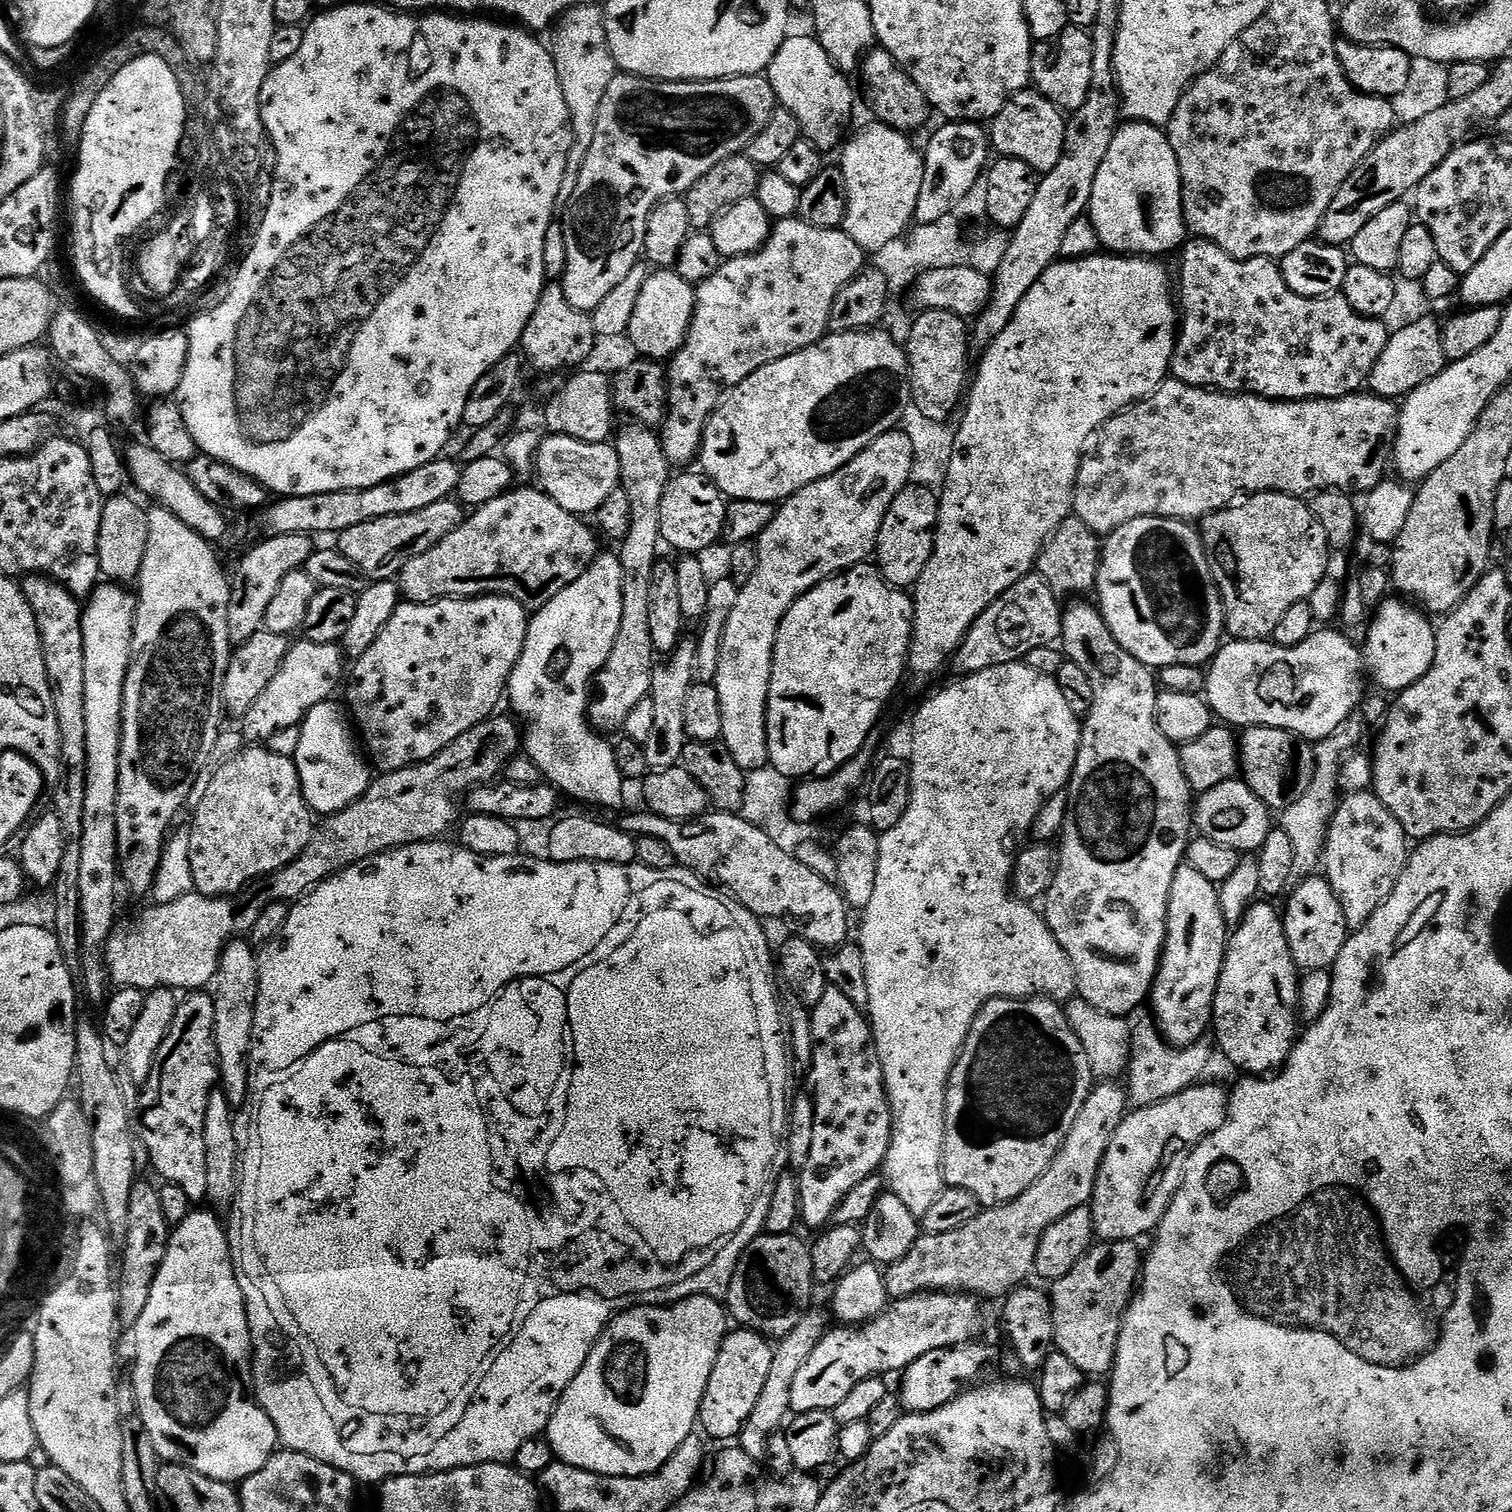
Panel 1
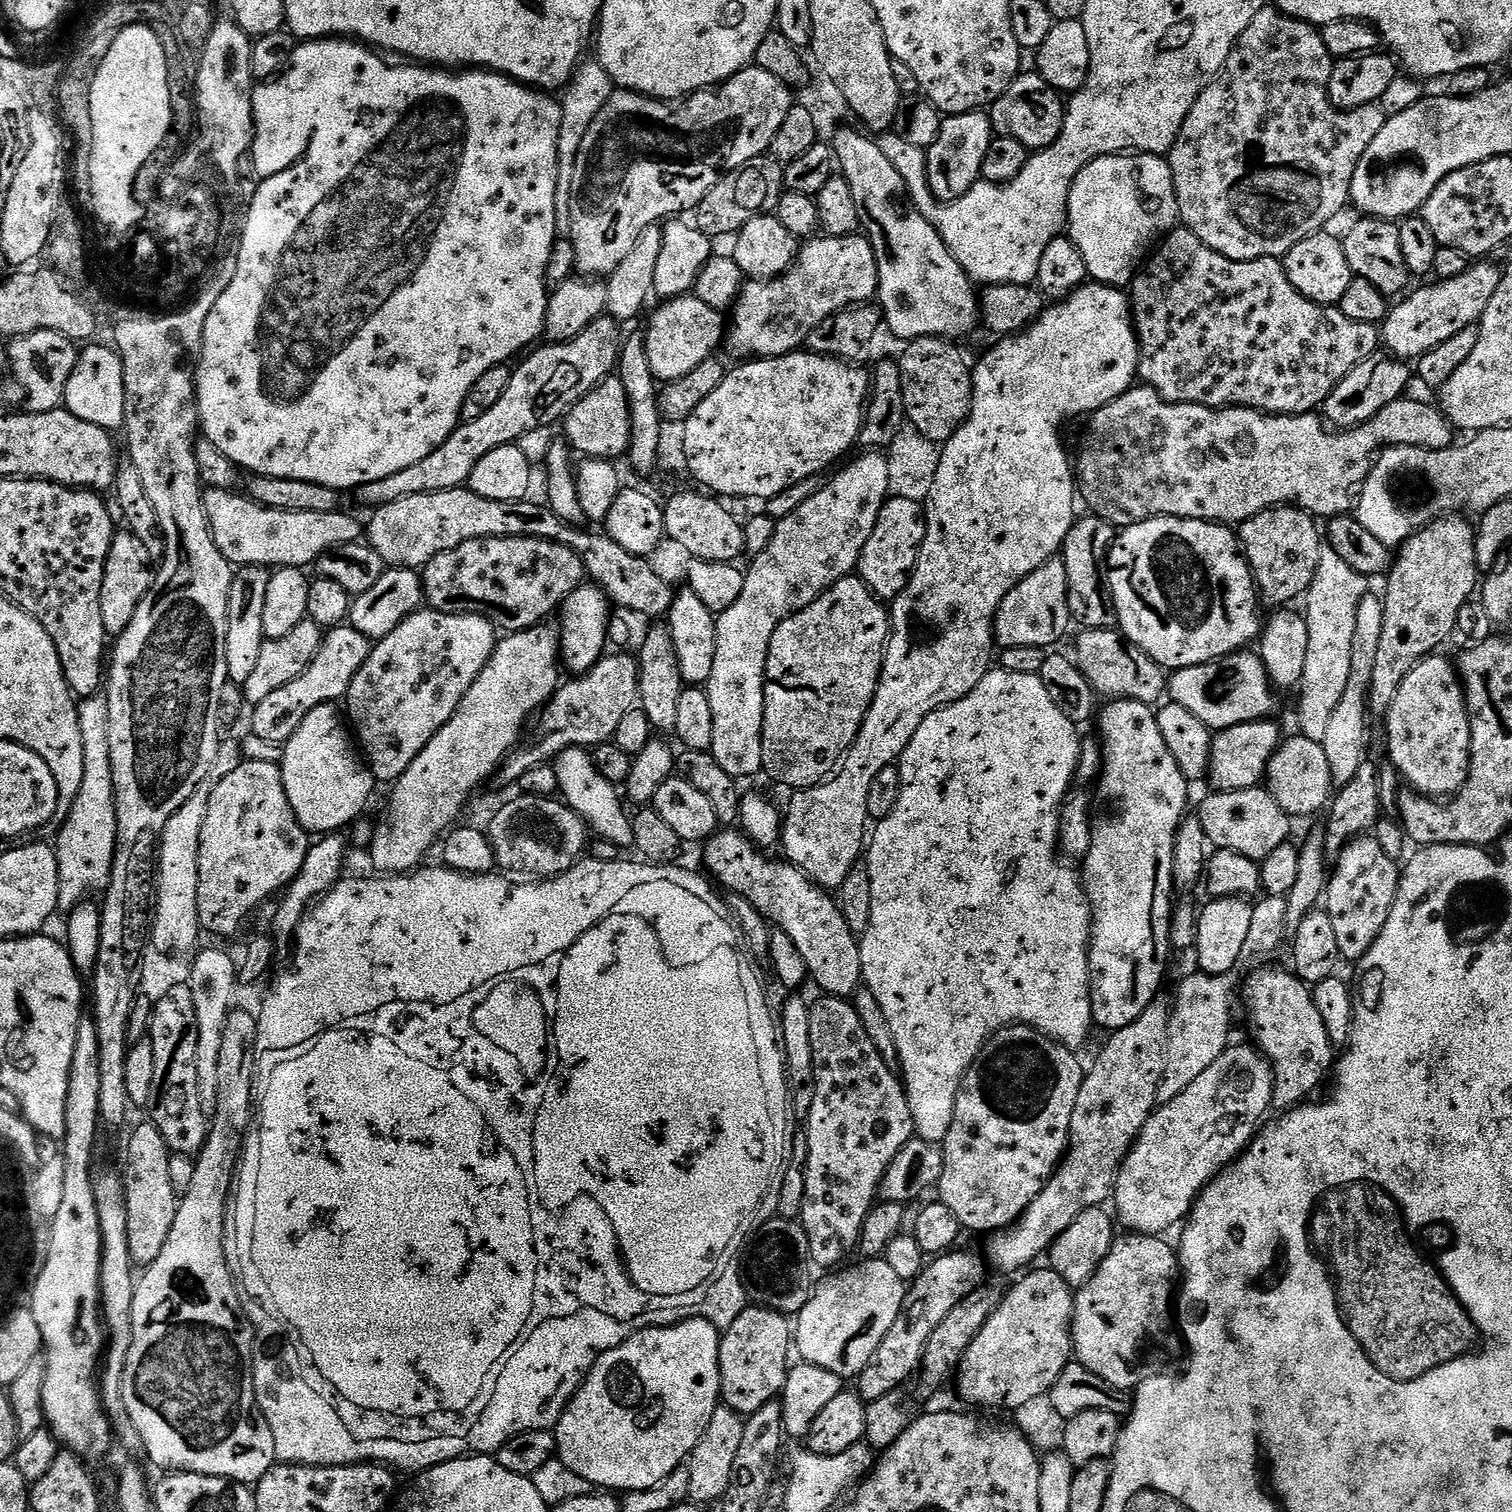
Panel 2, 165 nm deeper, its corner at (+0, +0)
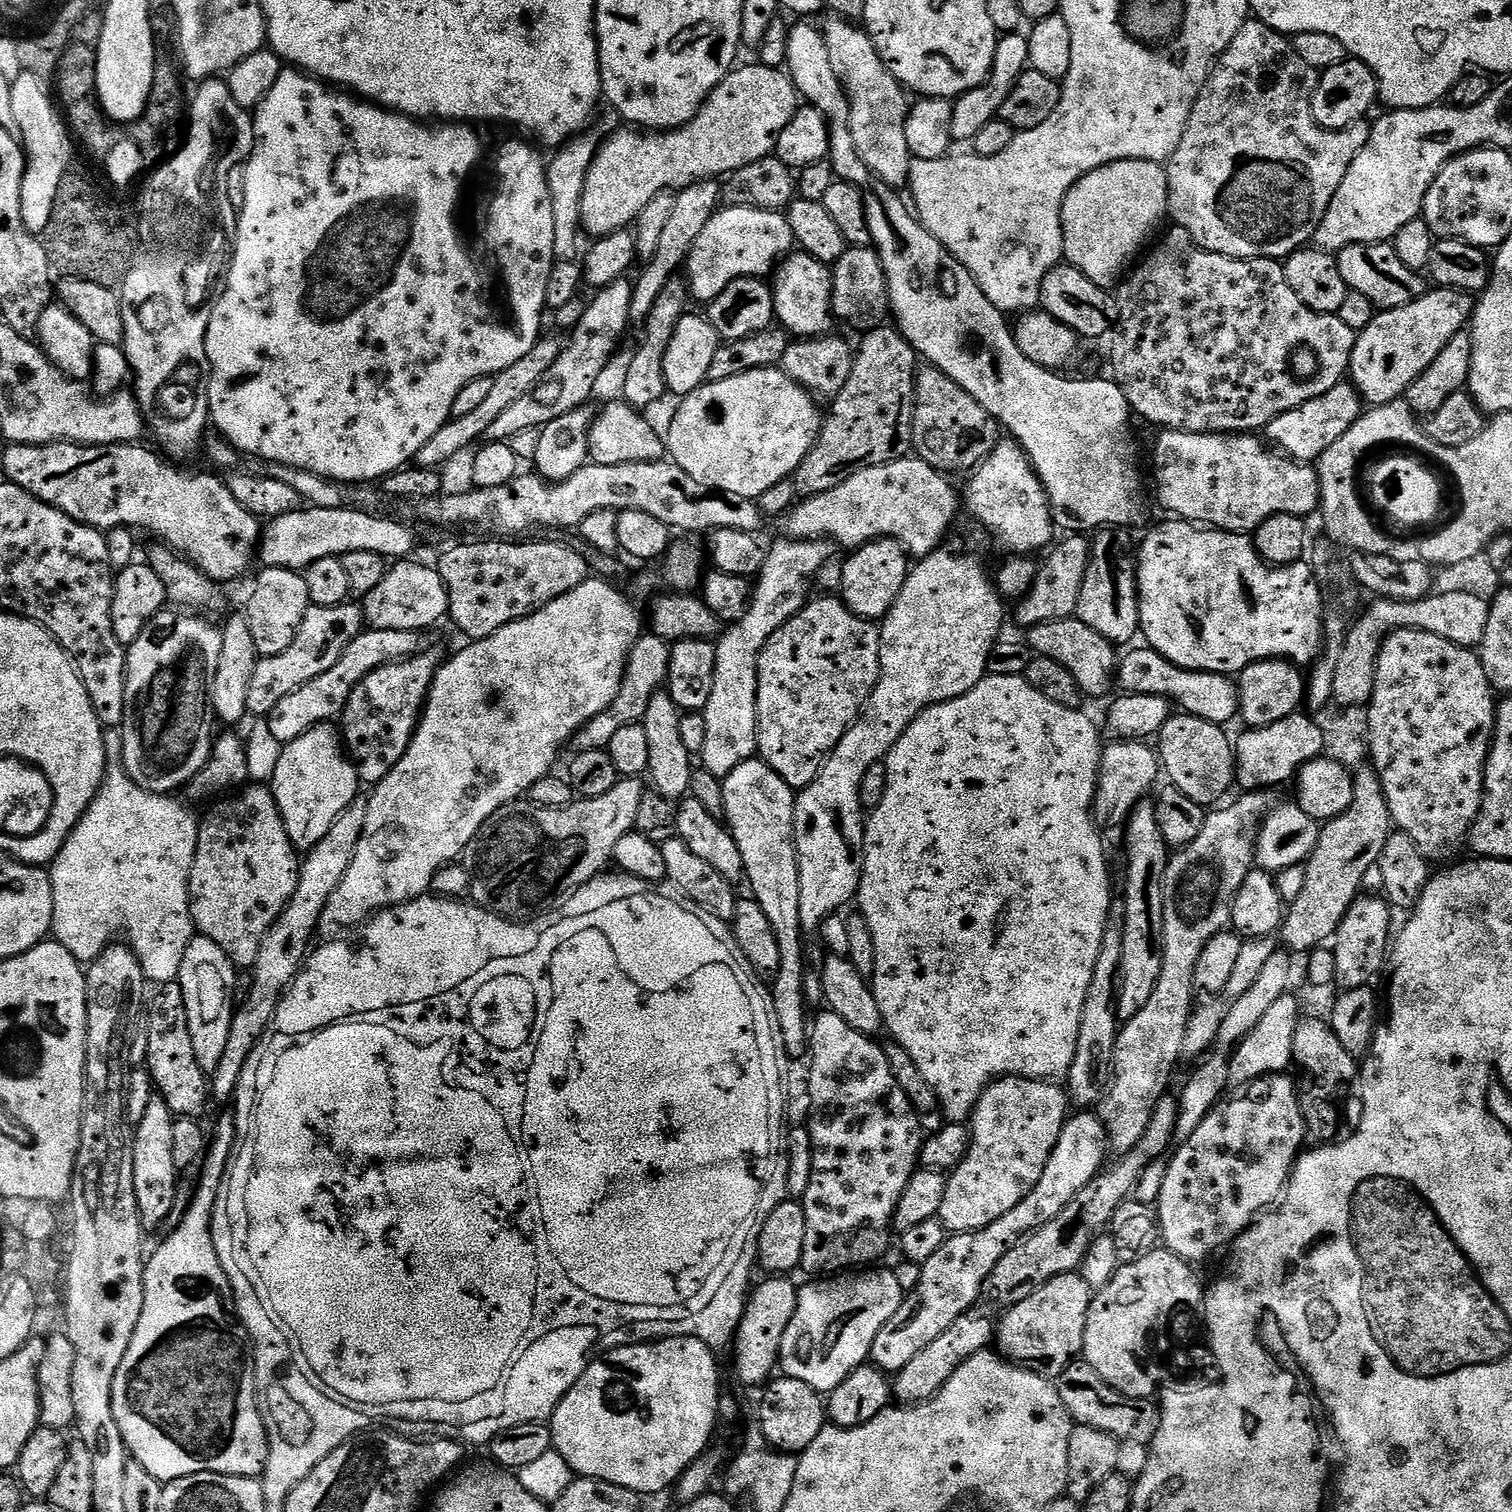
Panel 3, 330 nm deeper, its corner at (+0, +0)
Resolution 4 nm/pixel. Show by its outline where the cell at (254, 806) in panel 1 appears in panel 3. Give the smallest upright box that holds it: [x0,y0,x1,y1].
[188,787,302,970]

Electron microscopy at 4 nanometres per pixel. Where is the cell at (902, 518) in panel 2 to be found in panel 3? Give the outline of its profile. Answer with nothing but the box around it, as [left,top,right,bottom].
[839,540,910,621]

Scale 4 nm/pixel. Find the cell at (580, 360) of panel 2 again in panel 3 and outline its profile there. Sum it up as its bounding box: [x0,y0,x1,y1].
[487,278,633,442]

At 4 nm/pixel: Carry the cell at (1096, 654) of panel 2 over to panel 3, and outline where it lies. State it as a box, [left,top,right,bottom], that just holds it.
[1026,618,1118,696]

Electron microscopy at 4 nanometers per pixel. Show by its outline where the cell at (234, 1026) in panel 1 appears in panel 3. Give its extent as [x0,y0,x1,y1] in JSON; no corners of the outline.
[114,1117,268,1482]

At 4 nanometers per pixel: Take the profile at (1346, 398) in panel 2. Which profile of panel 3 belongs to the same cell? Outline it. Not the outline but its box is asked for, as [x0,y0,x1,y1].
[1262,382,1362,462]

